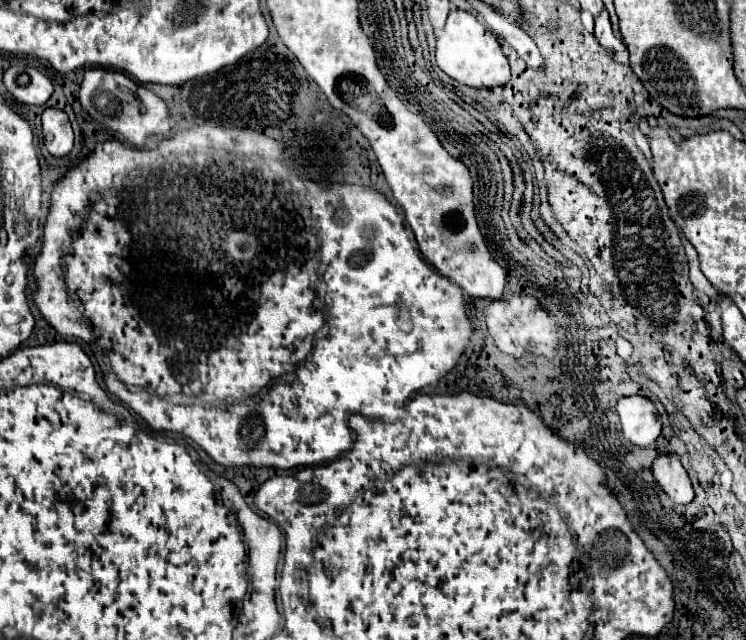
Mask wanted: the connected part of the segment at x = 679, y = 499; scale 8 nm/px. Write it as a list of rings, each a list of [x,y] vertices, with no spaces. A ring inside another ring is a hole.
[[[661,455],[653,463],[653,477],[663,493],[677,505],[689,505],[693,501],[693,487],[691,481],[681,467],[675,455]]]

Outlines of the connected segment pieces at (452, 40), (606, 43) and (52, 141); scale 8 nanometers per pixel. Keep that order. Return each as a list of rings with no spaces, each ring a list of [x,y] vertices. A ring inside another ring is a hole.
[[[451,9],[443,33],[437,37],[435,61],[449,77],[469,87],[495,87],[505,85],[511,79],[509,61],[503,55],[495,33],[485,29],[475,15],[463,9]]]
[[[603,9],[603,13],[601,13],[599,17],[595,17],[595,37],[597,37],[597,41],[599,41],[605,49],[609,49],[609,51],[613,51],[613,53],[617,53],[617,51],[627,51],[625,43],[613,35],[611,21],[609,21],[609,13],[607,13],[605,9]]]
[[[45,109],[43,113],[45,147],[53,157],[65,157],[73,149],[73,129],[67,115],[59,109]]]

